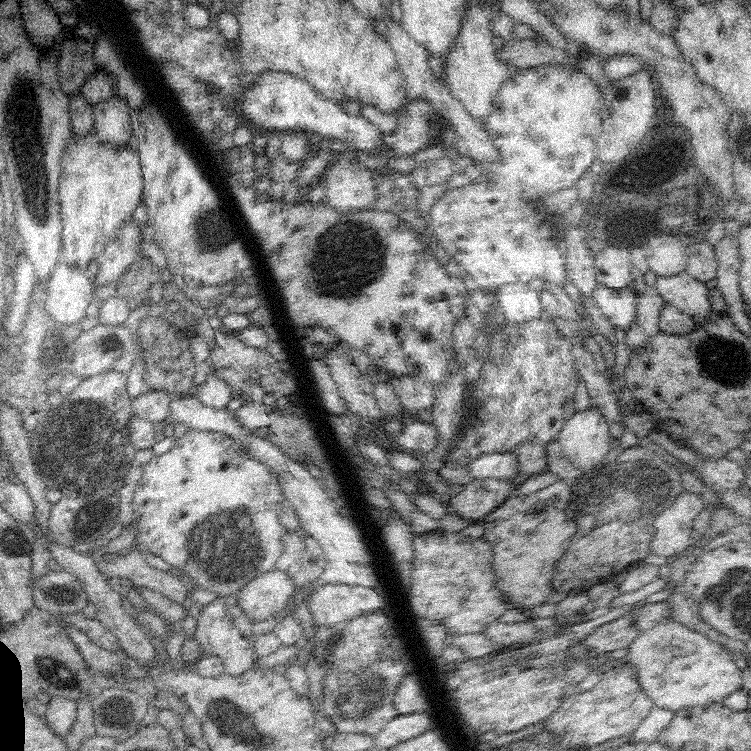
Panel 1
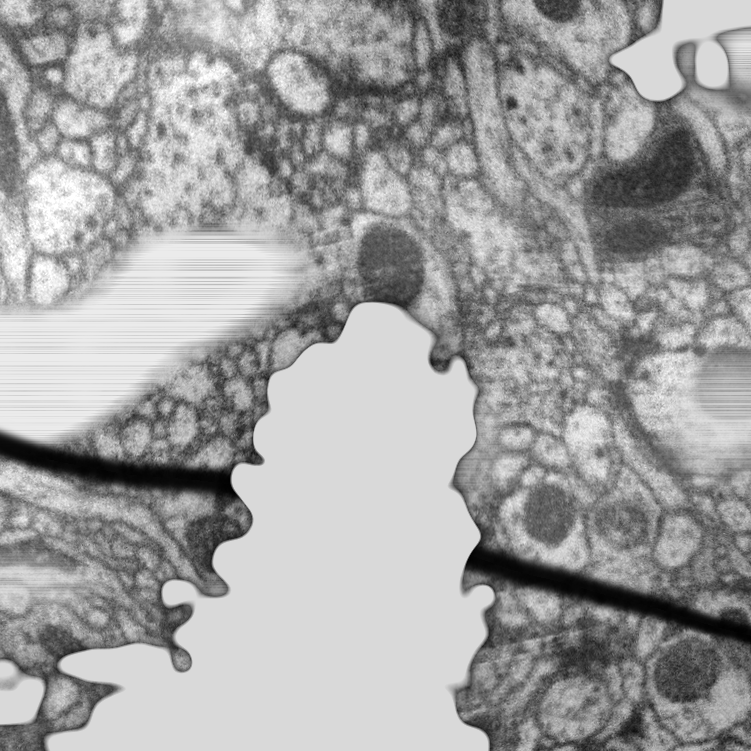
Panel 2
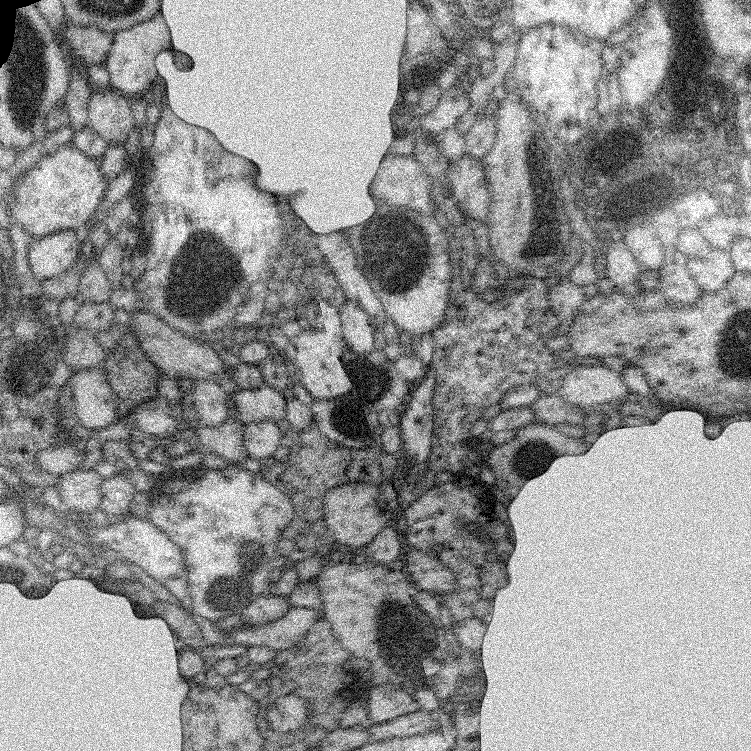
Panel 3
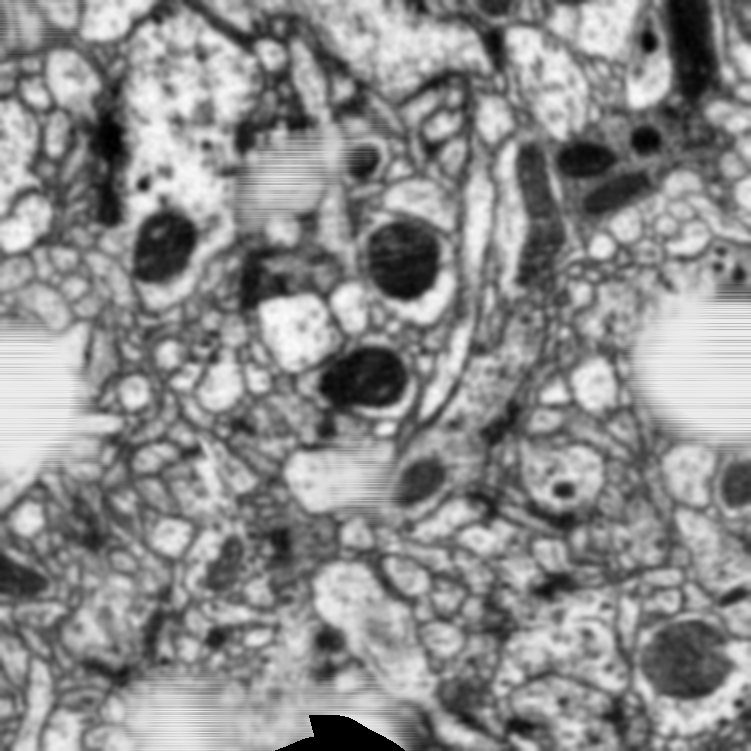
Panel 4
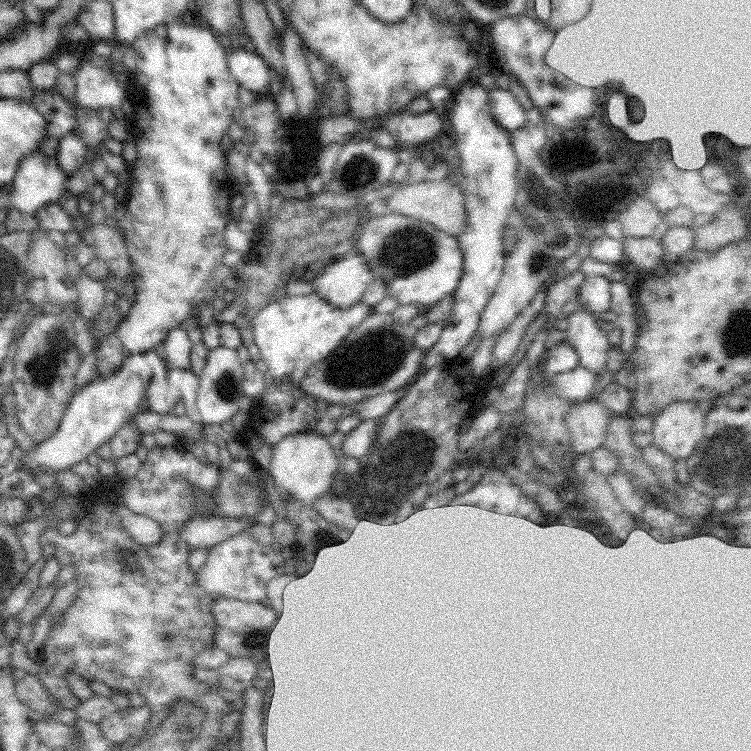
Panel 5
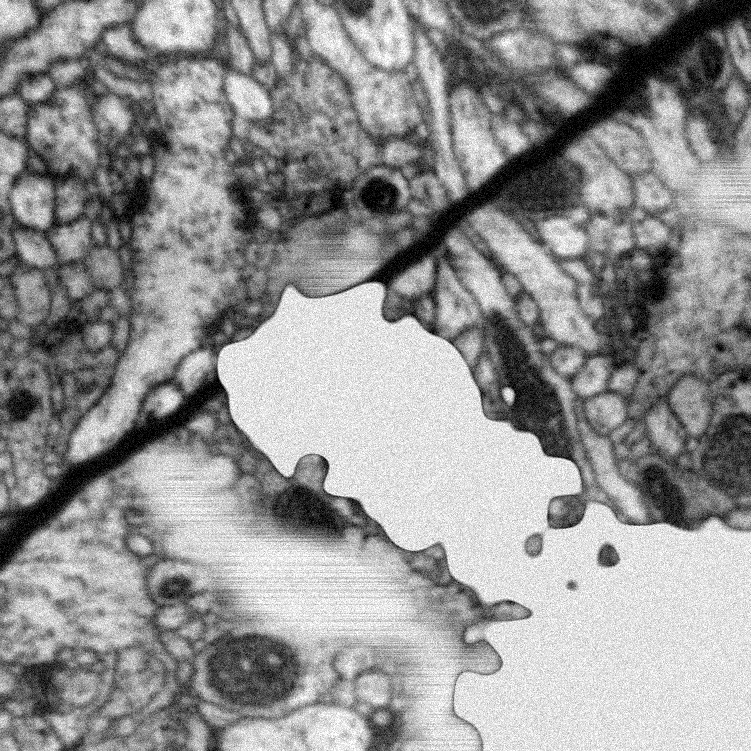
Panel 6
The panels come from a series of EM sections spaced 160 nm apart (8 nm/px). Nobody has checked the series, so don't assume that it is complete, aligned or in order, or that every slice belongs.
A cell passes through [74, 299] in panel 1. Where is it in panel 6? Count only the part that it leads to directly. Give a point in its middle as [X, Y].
[33, 201]

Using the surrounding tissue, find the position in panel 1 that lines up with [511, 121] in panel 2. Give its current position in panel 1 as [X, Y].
[504, 126]

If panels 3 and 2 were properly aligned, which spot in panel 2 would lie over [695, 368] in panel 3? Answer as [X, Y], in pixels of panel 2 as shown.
[673, 405]

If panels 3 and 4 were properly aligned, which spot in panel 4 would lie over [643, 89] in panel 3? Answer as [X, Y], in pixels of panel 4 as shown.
[640, 114]

